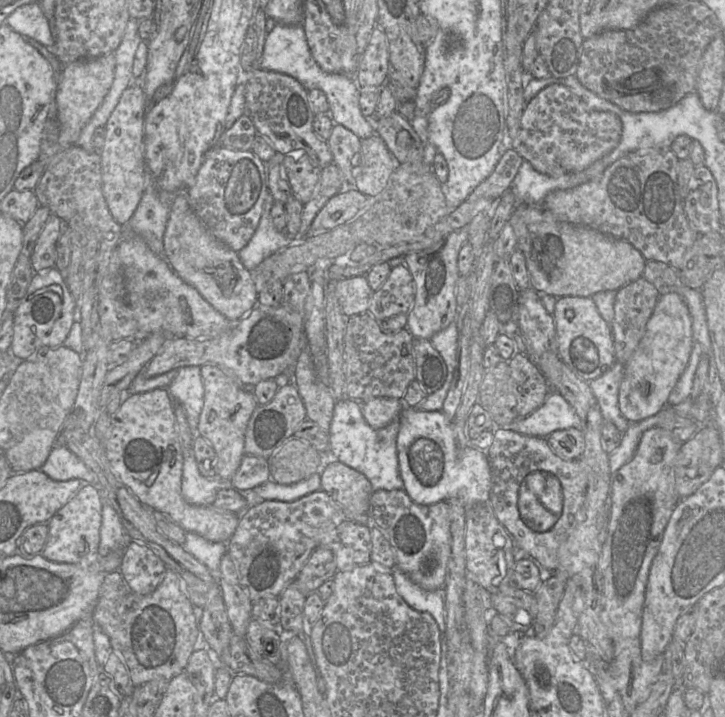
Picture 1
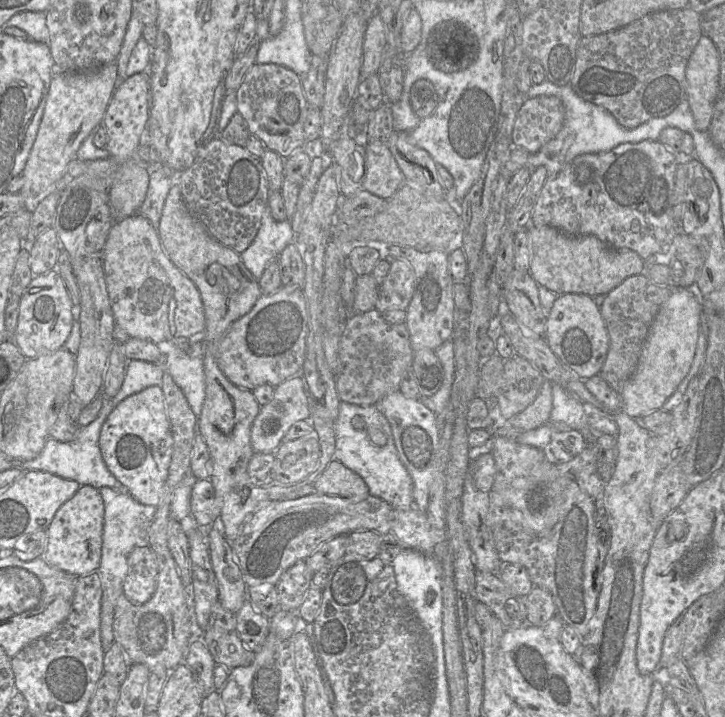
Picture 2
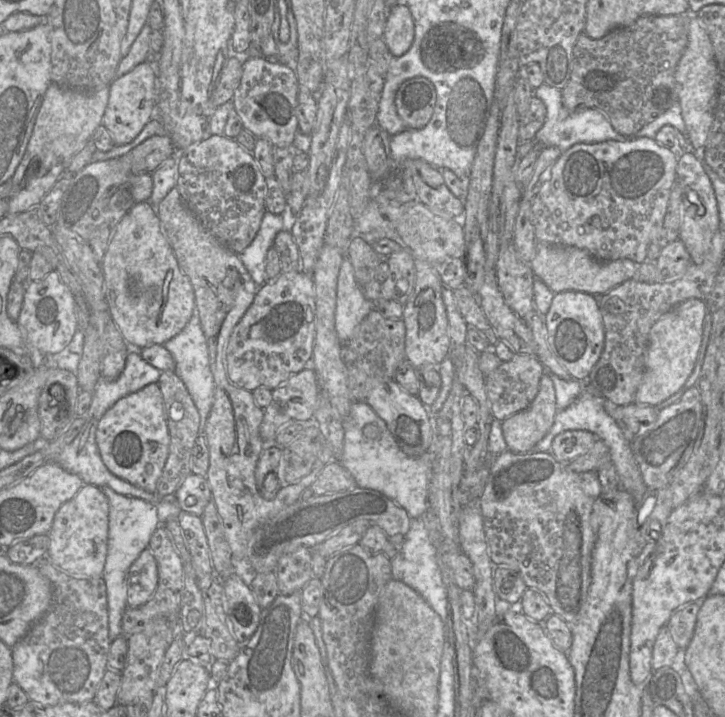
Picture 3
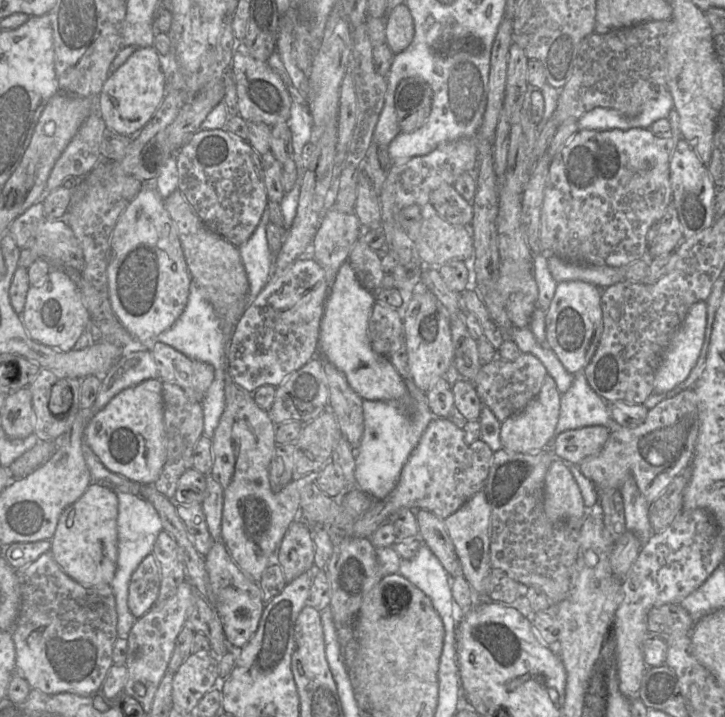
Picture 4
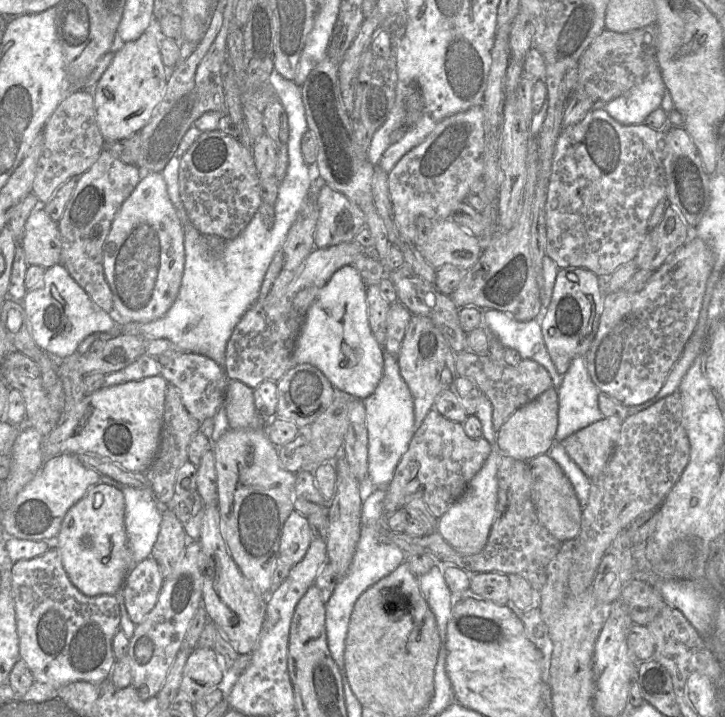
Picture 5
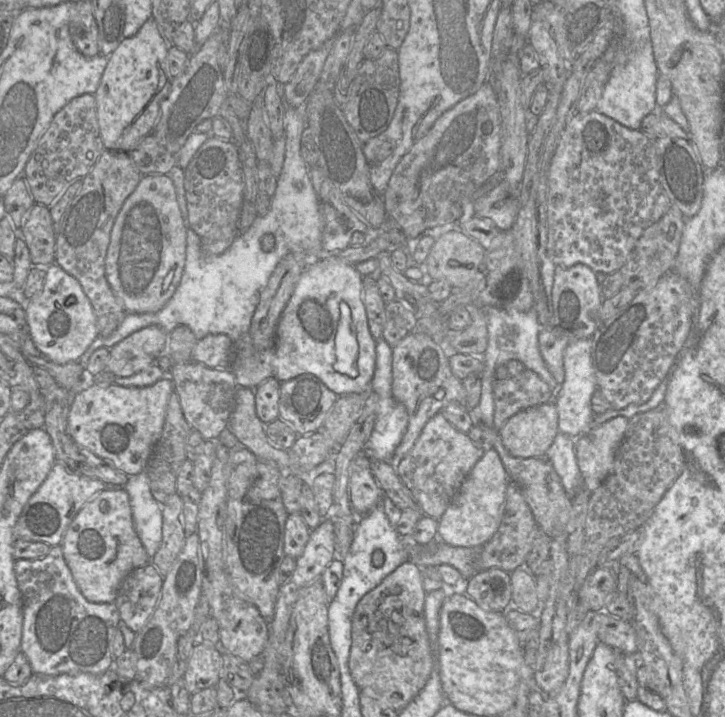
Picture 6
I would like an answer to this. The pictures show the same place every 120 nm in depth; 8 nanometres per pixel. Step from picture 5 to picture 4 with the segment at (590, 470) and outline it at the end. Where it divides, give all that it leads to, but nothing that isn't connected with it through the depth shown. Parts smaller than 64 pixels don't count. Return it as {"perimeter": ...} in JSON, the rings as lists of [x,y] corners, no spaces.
{"perimeter":[[[587,426],[559,434],[553,445],[555,457],[578,465],[585,458],[597,454],[605,445],[610,430],[604,426]]]}

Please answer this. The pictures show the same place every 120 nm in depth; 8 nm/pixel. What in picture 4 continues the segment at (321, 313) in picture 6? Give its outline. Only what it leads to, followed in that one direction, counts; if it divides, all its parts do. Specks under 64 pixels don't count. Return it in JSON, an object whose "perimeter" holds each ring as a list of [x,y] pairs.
{"perimeter":[[[349,261],[341,265],[334,284],[326,299],[324,313],[320,322],[318,355],[331,362],[344,373],[350,387],[362,400],[380,400],[396,404],[404,413],[410,413],[410,397],[404,379],[398,374],[387,357],[373,351],[368,338],[368,321],[375,304],[375,293],[366,290],[359,282]]]}

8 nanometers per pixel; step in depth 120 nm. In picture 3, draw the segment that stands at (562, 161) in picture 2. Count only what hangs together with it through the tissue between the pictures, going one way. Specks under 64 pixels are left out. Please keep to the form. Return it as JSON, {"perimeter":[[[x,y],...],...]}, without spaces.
{"perimeter":[[[542,84],[534,89],[534,95],[541,99],[546,108],[547,116],[543,127],[537,132],[534,141],[536,141],[534,150],[541,152],[546,147],[557,147],[565,152],[570,147],[578,143],[594,144],[609,140],[624,142],[626,136],[619,134],[614,130],[605,114],[598,109],[584,109],[582,111],[570,112],[562,103],[562,91]]]}

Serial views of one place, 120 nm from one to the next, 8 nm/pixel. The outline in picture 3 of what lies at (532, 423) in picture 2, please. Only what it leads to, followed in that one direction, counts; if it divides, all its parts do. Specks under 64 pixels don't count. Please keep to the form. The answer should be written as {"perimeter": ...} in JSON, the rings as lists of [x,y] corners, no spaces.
{"perimeter":[[[544,373],[530,405],[501,421],[508,450],[530,452],[551,428],[557,411],[554,385],[549,373]]]}

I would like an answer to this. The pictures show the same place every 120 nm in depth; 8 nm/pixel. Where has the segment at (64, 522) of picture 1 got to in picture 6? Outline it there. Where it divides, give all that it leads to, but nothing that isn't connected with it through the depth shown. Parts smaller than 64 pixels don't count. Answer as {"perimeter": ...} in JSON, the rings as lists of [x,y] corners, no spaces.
{"perimeter":[[[106,485],[85,503],[65,530],[60,545],[79,591],[91,603],[114,602],[125,577],[151,562],[134,529],[129,496],[123,485]]]}

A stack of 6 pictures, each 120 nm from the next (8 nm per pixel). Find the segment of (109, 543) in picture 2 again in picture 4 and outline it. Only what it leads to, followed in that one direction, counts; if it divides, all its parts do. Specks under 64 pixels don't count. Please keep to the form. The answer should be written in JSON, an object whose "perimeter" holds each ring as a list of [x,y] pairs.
{"perimeter":[[[119,489],[112,490],[118,497],[118,557],[115,575],[110,583],[110,586],[115,597],[117,612],[117,638],[127,639],[129,631],[136,619],[130,612],[127,604],[130,578],[142,560],[148,554],[152,553],[157,536],[163,528],[158,512],[154,506],[141,495],[133,495]]]}

